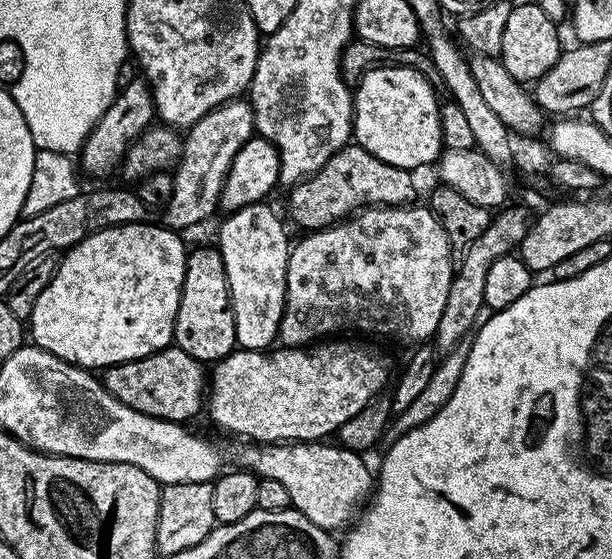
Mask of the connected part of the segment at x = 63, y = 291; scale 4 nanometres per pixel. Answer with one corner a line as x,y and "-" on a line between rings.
148,223
119,224
113,228
95,232
87,236
82,242
78,242
73,248
67,249
59,257
56,273
52,275
52,280
46,286
46,290
42,290
42,294
38,294
38,302
34,302
34,310
26,321
27,331
29,333
32,331
31,343
35,347
62,358
67,364
77,364
80,368
89,370
103,370
112,367
114,364
125,364
131,360
140,360
142,357
154,354
173,343
176,331
176,315
182,298
182,286
184,285
184,275
186,274
188,252
186,247
184,248
183,242
176,237
179,235
173,229
161,226
159,223
157,223
158,225

